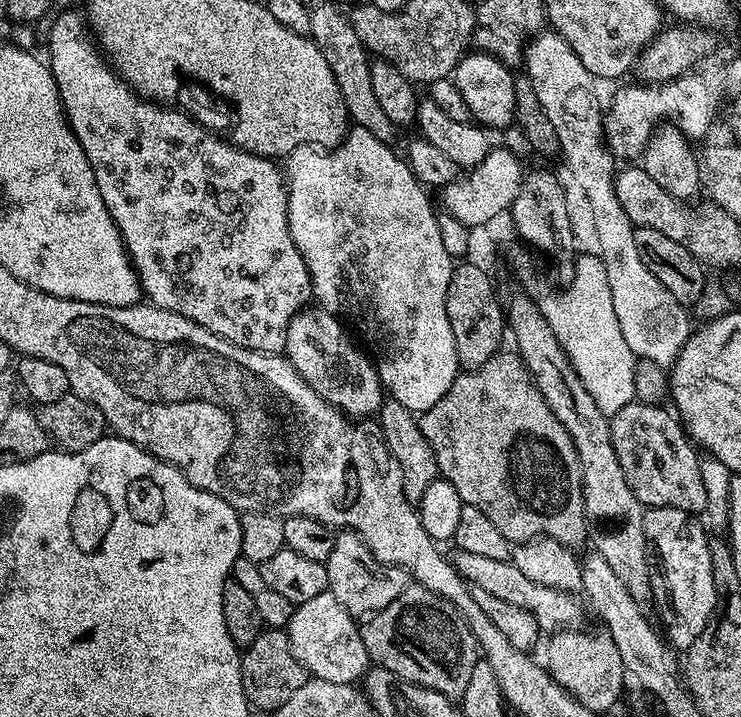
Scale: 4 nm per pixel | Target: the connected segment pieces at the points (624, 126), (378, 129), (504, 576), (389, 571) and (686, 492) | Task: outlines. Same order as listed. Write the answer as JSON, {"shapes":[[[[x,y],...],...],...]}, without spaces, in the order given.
{"shapes":[[[[685,74],[669,84],[659,86],[635,82],[613,98],[612,109],[609,107],[604,117],[603,138],[617,161],[632,162],[635,156],[636,159],[643,157],[644,148],[662,122],[675,122],[689,138],[704,136],[711,130],[712,119],[716,116],[716,92],[708,85],[706,77],[692,75],[696,74]]],[[[320,4],[312,8],[310,14],[310,30],[308,36],[322,50],[322,58],[334,73],[334,82],[338,82],[338,90],[342,94],[342,102],[346,106],[351,123],[357,128],[370,130],[374,138],[391,141],[394,125],[382,110],[378,98],[374,98],[374,89],[370,86],[370,53],[364,43],[354,34],[349,13],[343,12],[336,4]]],[[[459,550],[453,553],[450,559],[462,579],[468,581],[472,588],[486,590],[486,594],[494,594],[494,598],[502,598],[502,602],[530,612],[538,622],[541,633],[555,634],[579,625],[576,623],[580,620],[580,608],[576,605],[575,597],[566,592],[559,592],[556,588],[530,582],[530,578],[522,574],[522,570],[518,570],[518,566],[514,566],[511,559],[495,560]]],[[[340,530],[335,533],[330,558],[328,559],[328,591],[346,606],[351,616],[367,618],[382,611],[402,590],[406,590],[410,583],[408,573],[401,568],[389,568],[386,564],[379,564],[374,554],[358,533],[351,530]]],[[[637,402],[622,406],[610,417],[610,438],[614,454],[618,454],[618,466],[622,466],[622,474],[626,474],[626,482],[641,504],[693,514],[705,509],[706,491],[699,473],[701,457],[667,407]]]]}

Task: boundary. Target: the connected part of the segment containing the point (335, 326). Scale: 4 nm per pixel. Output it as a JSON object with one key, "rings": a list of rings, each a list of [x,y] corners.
{"rings":[[[309,306],[290,322],[290,330],[286,330],[283,355],[292,363],[298,375],[327,404],[339,408],[346,417],[375,417],[386,399],[386,393],[380,376],[376,373],[376,365],[361,351],[350,332],[348,337],[347,331],[349,332],[349,329],[339,316],[331,316],[325,308]]]}

